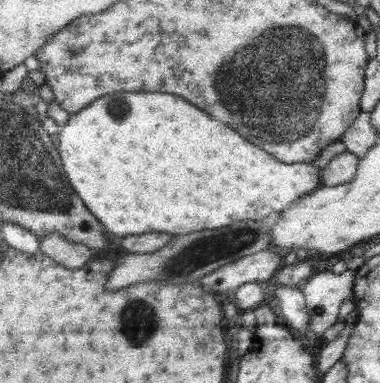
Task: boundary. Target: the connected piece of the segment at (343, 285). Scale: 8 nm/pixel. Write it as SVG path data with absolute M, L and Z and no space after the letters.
M347 269L341 274L325 271L313 274L300 288L306 298L309 332L323 334L339 319L339 308L345 300L353 300L353 280L356 271Z

